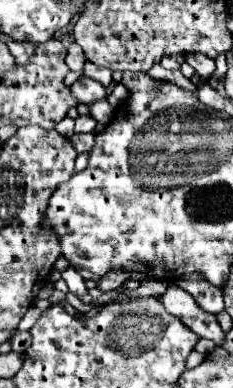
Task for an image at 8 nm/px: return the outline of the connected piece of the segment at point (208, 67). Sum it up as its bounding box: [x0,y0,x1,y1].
[185,54,215,82]

